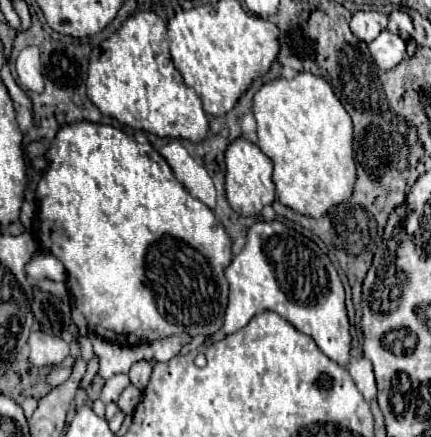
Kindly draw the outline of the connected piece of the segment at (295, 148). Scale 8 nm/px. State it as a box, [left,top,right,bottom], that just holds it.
[254,73,356,219]

